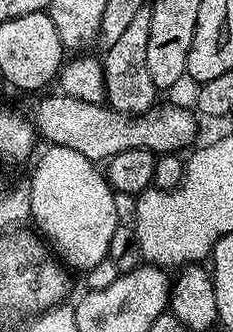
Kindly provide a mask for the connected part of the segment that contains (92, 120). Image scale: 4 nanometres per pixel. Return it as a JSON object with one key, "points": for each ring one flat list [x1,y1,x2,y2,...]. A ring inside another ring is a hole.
{"points":[[53,95,44,97,35,106,34,112,32,111,37,135,41,139,43,136,47,145,68,146,68,150,77,150,84,154,84,158,95,162,108,162,124,150,137,148,155,154,178,154,183,151,181,148,189,149,198,136,195,113,190,113,178,104,159,103,138,116,129,116,126,112,117,112,105,103,80,102,80,98]]}

